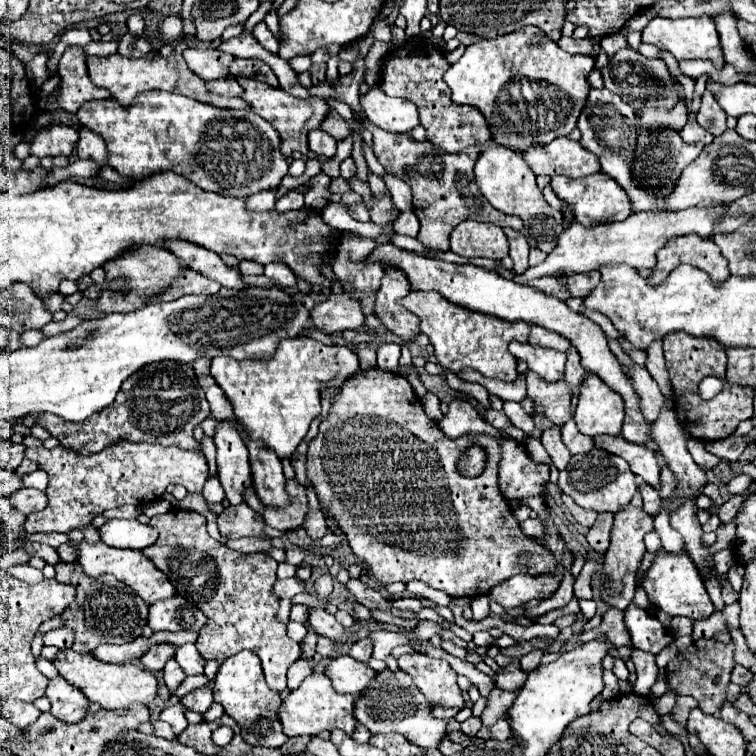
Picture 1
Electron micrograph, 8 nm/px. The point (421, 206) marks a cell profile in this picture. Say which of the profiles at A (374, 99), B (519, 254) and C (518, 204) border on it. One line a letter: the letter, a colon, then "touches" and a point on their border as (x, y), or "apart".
A: touches (392, 132)
B: touches (513, 228)
C: touches (487, 199)

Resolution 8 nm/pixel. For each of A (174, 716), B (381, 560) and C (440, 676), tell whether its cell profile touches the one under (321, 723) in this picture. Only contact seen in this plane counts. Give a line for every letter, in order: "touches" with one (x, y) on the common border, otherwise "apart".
A: apart
B: apart
C: apart

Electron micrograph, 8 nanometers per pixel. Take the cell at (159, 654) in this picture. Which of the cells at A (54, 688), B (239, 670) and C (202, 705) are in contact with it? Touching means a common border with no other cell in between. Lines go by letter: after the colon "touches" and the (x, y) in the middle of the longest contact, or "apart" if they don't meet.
A: apart
B: apart
C: apart

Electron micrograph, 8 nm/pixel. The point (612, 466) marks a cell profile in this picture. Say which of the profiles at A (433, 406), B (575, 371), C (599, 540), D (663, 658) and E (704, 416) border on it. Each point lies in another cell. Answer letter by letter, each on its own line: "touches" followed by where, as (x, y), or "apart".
A: apart
B: apart
C: touches (607, 511)
D: apart
E: apart

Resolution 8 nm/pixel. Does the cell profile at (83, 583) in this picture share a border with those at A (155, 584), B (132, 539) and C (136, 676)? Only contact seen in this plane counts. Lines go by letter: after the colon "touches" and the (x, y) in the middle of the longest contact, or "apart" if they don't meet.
A: touches (116, 578)
B: apart
C: touches (80, 651)

